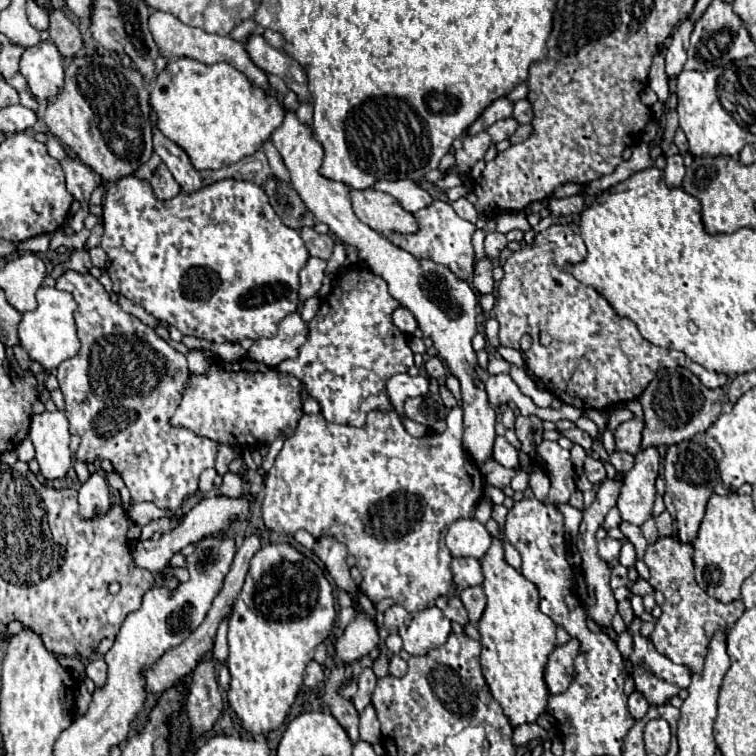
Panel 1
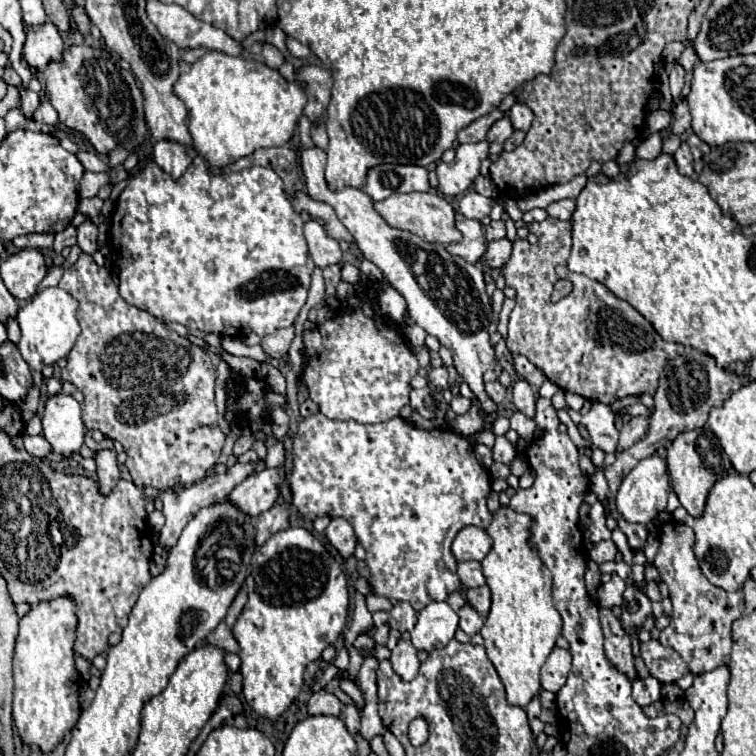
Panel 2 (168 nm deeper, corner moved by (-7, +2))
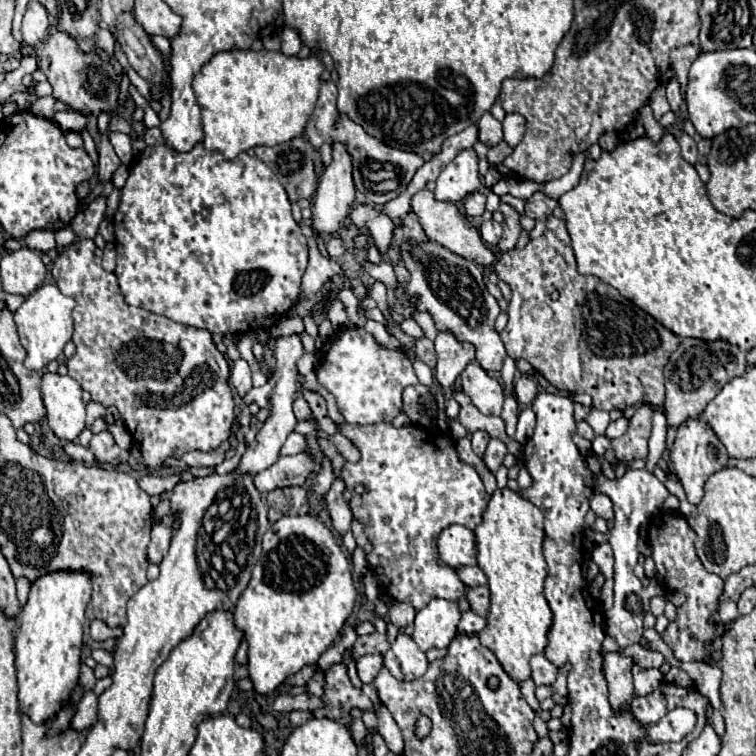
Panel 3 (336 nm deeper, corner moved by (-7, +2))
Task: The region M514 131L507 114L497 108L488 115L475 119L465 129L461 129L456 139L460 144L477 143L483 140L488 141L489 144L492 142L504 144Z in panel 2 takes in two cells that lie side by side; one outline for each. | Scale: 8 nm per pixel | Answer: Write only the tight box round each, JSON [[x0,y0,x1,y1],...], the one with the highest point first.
[[456,108,505,143],[485,114,515,144]]

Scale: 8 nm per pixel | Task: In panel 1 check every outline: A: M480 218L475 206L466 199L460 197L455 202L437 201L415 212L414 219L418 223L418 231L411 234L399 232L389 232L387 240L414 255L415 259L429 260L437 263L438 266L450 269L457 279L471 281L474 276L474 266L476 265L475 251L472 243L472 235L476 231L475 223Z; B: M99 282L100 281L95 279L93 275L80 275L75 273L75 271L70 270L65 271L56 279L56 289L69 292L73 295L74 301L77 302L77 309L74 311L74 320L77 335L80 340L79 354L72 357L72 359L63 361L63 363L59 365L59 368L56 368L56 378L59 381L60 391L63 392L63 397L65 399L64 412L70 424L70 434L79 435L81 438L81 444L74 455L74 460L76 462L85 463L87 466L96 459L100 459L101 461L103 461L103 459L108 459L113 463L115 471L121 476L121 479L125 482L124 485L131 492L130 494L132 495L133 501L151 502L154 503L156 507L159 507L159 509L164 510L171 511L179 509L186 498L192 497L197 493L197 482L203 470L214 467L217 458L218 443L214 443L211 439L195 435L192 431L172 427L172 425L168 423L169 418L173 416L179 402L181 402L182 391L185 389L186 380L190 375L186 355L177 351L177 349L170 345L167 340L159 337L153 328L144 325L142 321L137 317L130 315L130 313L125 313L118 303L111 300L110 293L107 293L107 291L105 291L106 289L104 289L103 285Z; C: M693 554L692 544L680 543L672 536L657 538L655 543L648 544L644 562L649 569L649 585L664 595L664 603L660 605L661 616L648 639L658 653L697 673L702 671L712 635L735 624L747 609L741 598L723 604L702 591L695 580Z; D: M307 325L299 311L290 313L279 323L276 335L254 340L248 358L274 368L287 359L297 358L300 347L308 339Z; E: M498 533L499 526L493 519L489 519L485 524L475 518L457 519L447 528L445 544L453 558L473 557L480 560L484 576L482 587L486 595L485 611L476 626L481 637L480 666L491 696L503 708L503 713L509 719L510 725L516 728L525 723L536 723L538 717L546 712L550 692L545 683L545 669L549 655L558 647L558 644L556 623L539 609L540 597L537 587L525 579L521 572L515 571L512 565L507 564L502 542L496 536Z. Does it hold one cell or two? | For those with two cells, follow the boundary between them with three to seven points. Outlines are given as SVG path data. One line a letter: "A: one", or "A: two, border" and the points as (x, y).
A: two, border (450, 202), (450, 206), (462, 218), (474, 224)
B: one
C: one
D: one
E: two, border (484, 524), (484, 527), (490, 534), (491, 541), (480, 560)

